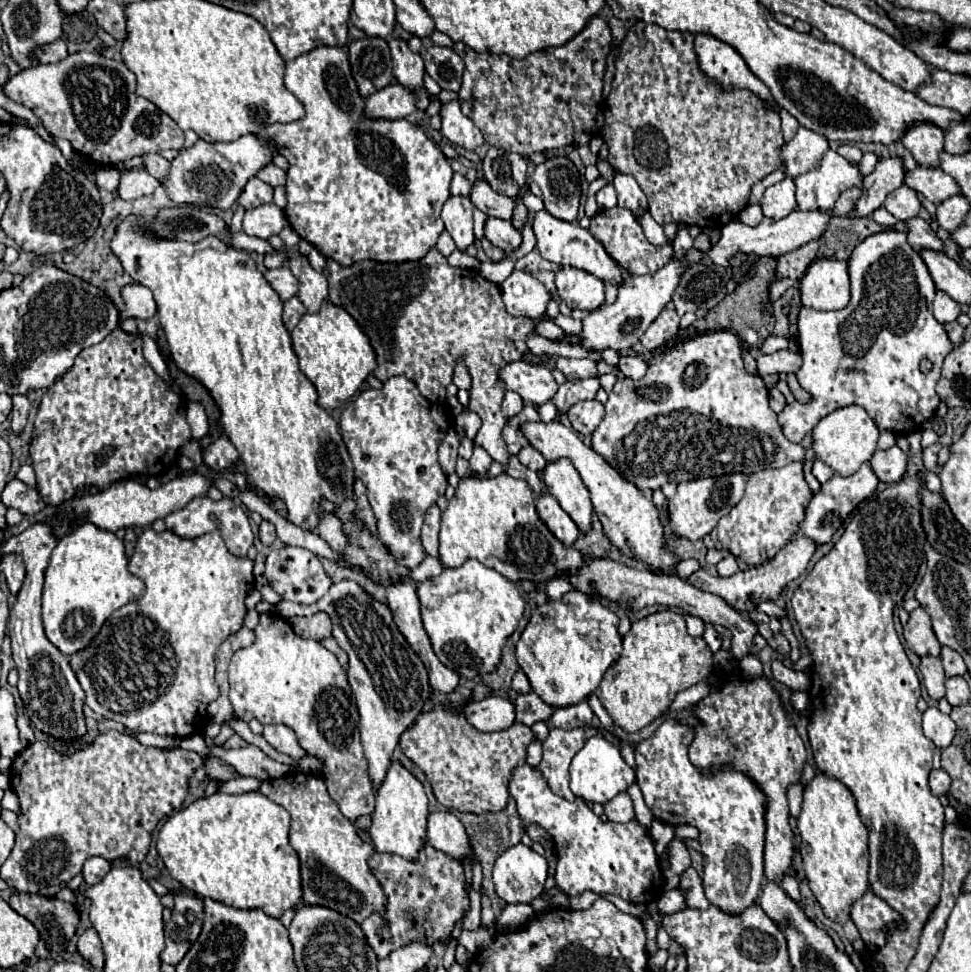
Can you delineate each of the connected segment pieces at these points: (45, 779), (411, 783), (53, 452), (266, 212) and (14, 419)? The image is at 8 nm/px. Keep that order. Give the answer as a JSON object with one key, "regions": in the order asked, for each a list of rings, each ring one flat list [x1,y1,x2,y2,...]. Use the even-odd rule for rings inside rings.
{"regions":[[[117,730,101,732,93,744,69,750,69,754,57,754,47,742,27,746,9,770,11,788,19,798,21,810,17,812,17,840,11,856,1,866,1,878,17,892,37,894,41,888,69,882,91,856,101,856,109,862,125,856,131,862,141,862,149,850,151,832,159,820,183,806,193,772,201,764,203,758,197,752,143,746,135,736,119,734]],[[397,760,391,762,385,780,381,782,377,790,377,802,373,812,373,824,371,824,371,840,375,844,377,852,391,852,399,854,407,860,417,858,417,850,425,842,425,830,427,830,427,794,423,784]],[[121,328,111,332,101,344,85,348,73,368,63,374,41,398,35,430,31,438,31,466,37,476,37,490,45,504,59,506,73,500,79,490,97,486,107,490,113,482,137,476,169,474,181,448,191,442,191,428,185,418,185,400,181,394,163,382,143,356,141,334,131,334]],[[263,204,259,208,245,212,243,232,249,236,257,236,257,238,267,240,269,236,277,236,285,224,287,224,287,218,279,206]],[[15,396,13,398,13,410,11,410,11,430,15,434,21,434,27,424,29,414,29,400,27,396]]]}

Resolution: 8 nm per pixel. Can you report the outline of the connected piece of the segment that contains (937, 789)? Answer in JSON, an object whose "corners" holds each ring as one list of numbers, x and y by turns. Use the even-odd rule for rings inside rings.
{"corners":[[931,770,929,774,929,788,935,796,941,796,941,794,947,794,949,792,949,786,951,786,951,778,945,770]]}

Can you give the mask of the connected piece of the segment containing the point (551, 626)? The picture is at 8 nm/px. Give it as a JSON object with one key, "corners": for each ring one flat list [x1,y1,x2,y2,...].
{"corners":[[579,590,567,592,563,600,553,600,539,606,533,612,527,628,523,630,521,640,517,642,517,662,529,678,533,692,539,694,539,698,553,708,567,708,587,700,599,688,599,682,603,680,605,672,621,658,623,638,617,626,619,616,615,612,611,612,599,600,593,600,589,594]]}

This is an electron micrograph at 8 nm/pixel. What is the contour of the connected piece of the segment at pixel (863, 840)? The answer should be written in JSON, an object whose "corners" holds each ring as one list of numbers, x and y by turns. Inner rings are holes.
{"corners":[[819,772,811,784,805,786,803,810,797,818,801,834,801,858,819,906,825,916,845,924,849,920,849,906,861,898,867,890,867,870,869,870,869,834,863,826,853,792,835,778]]}

